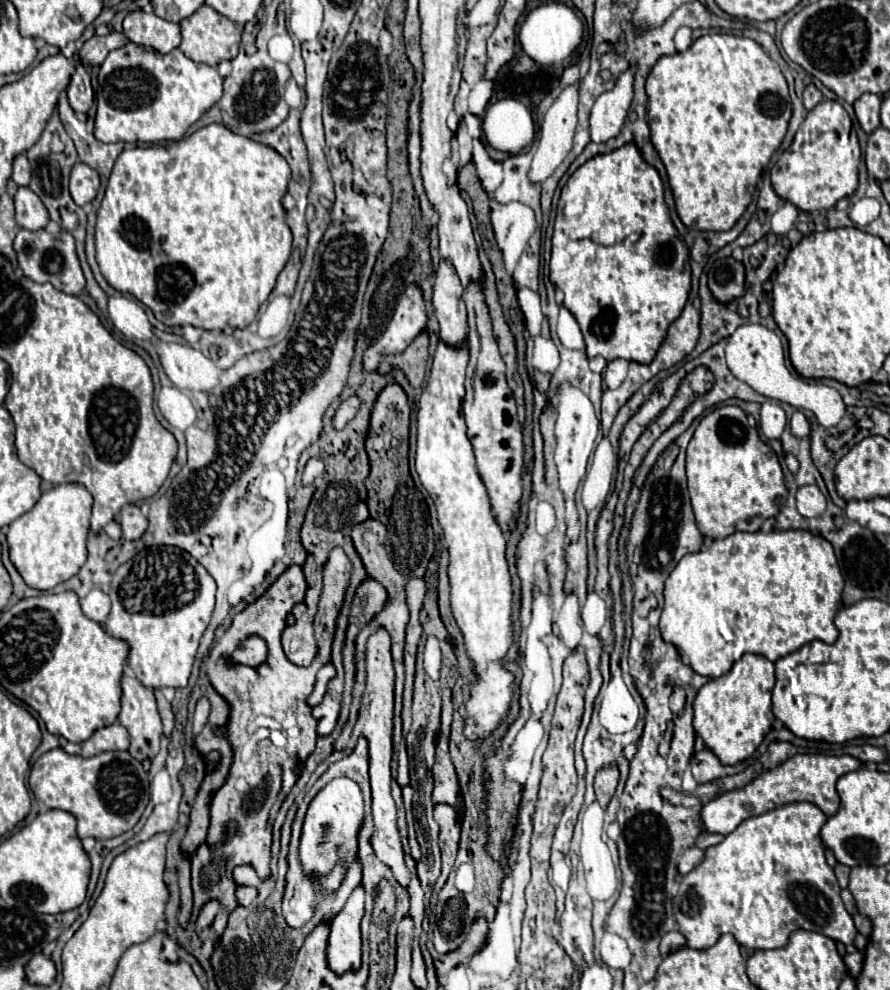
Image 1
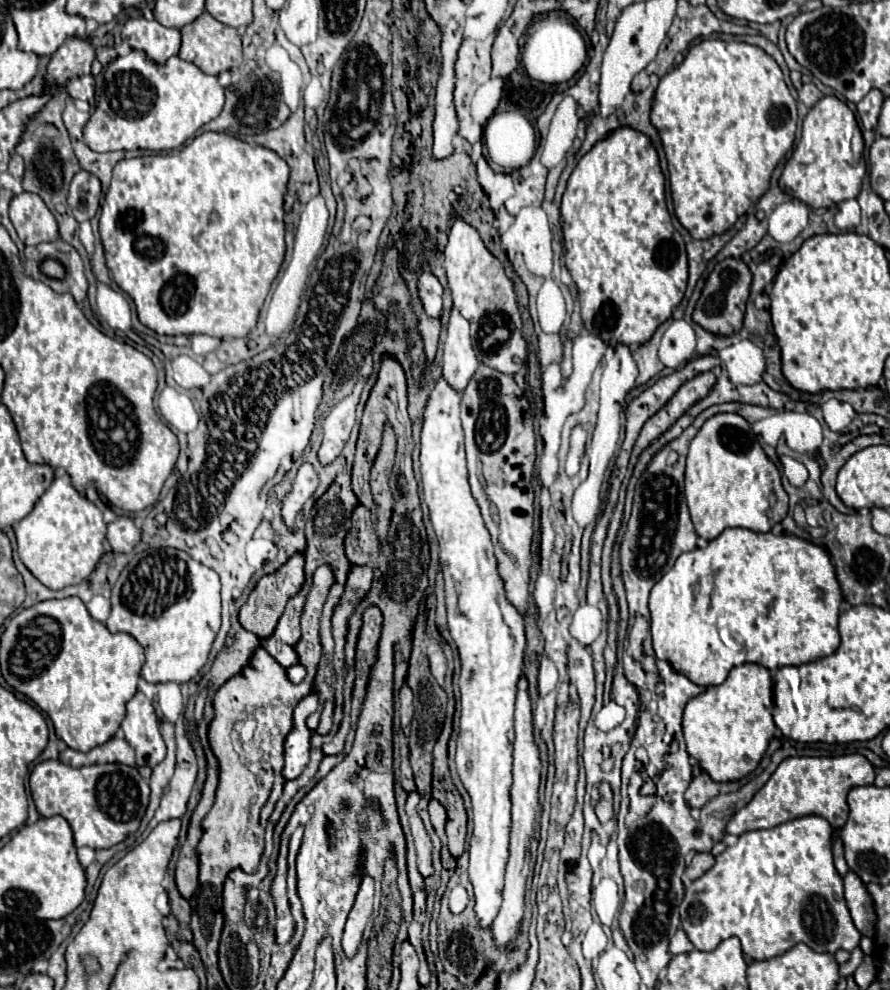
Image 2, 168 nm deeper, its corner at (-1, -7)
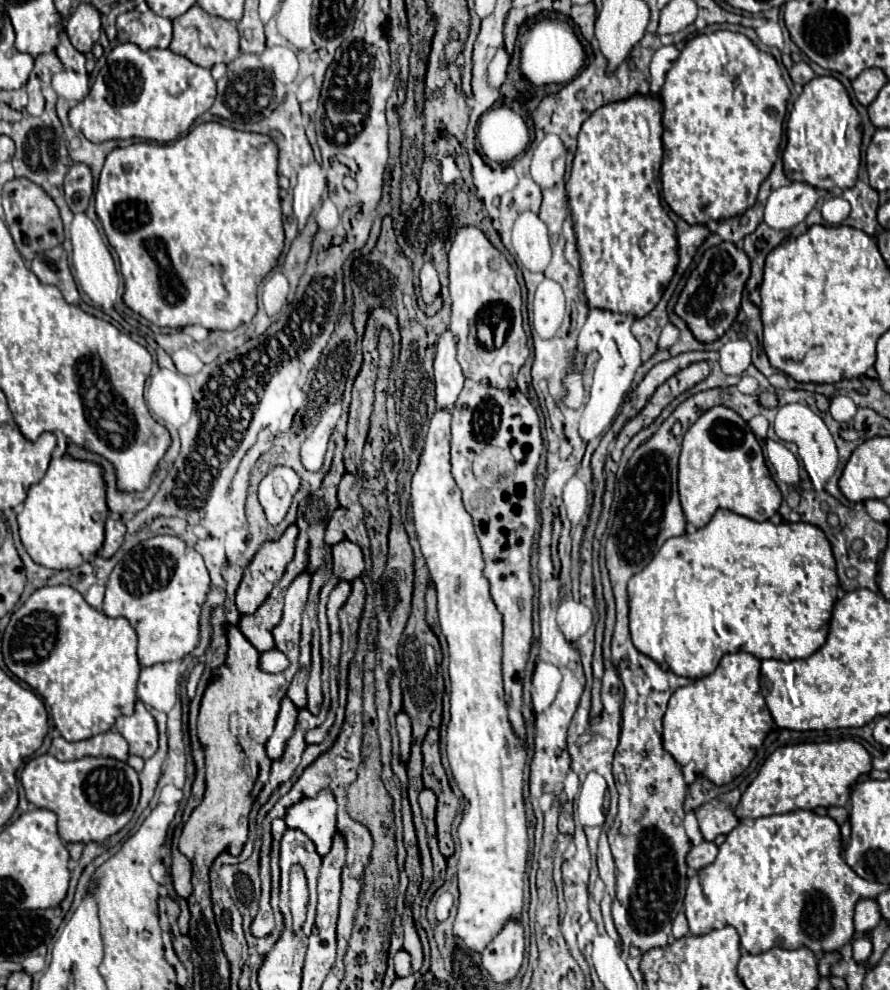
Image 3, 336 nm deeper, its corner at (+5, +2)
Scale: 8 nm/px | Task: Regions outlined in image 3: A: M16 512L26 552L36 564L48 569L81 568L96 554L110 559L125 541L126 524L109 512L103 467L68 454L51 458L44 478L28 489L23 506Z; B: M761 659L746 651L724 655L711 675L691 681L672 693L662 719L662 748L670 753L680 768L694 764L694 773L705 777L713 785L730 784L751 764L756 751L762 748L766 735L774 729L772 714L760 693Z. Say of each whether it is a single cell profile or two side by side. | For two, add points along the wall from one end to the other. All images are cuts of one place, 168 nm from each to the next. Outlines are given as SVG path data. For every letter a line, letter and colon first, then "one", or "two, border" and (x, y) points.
A: two, border (110, 515), (104, 523), (104, 539), (98, 549), (98, 553)
B: one

